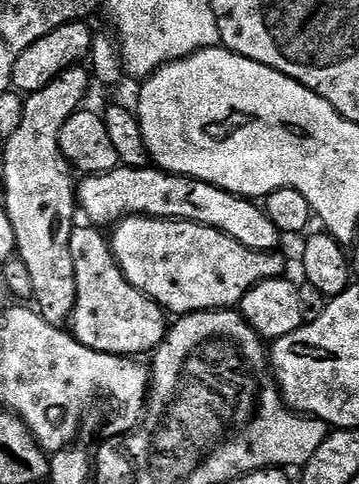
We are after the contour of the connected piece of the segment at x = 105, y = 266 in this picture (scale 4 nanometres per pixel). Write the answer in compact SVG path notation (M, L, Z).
M75 227L70 239L76 277L76 303L68 322L74 337L84 347L117 357L149 354L166 337L168 314L152 298L126 281L110 249L107 234L98 227Z

